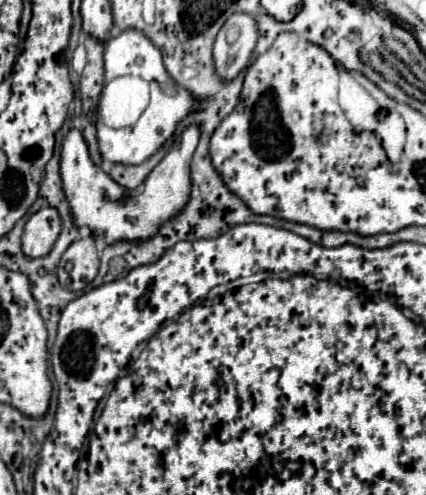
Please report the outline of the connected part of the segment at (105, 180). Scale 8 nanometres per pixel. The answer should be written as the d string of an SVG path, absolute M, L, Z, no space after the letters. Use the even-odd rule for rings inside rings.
M192 124L184 128L182 136L174 140L170 152L164 160L150 172L144 182L144 190L136 198L124 198L124 188L118 186L108 174L96 166L88 154L88 144L80 130L70 128L62 142L62 160L60 174L66 200L70 204L76 226L88 226L94 236L106 234L106 242L112 244L116 240L148 240L158 232L162 222L174 218L186 204L190 194L190 174L188 166L192 154L196 152L200 140L200 126Z

